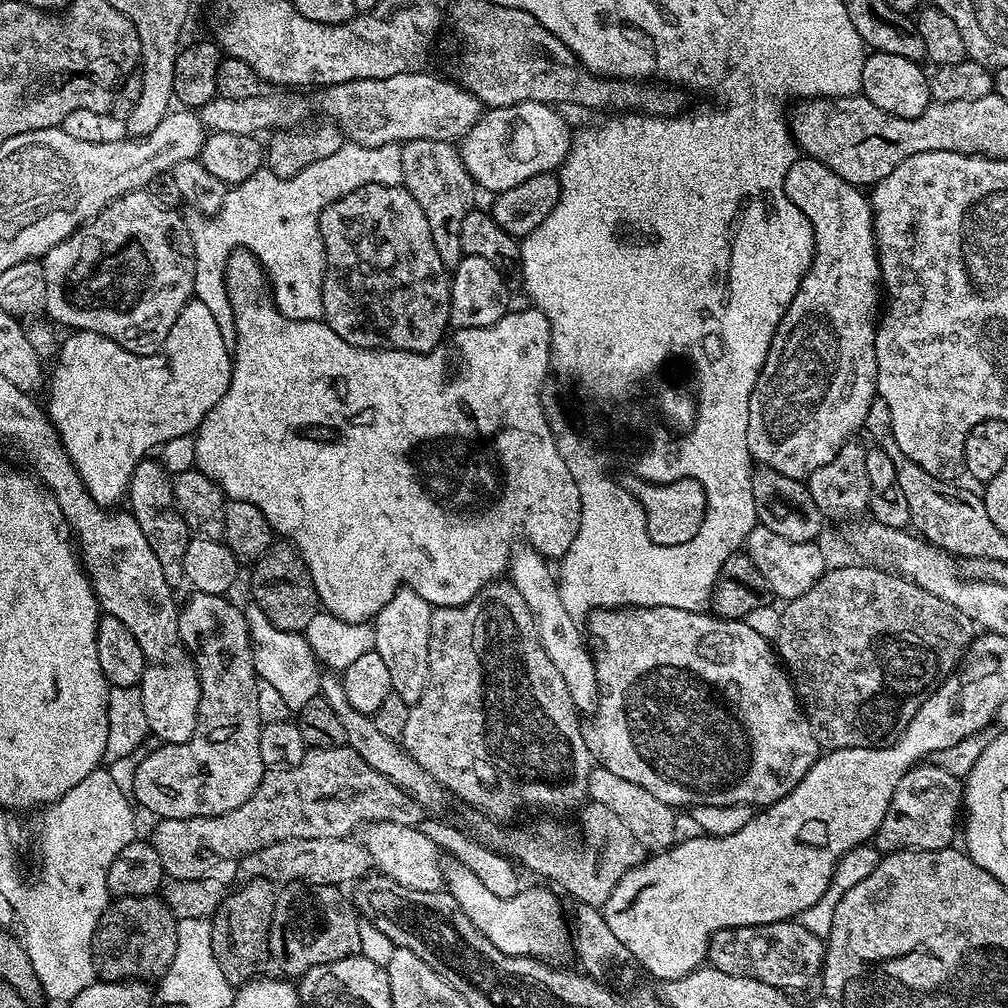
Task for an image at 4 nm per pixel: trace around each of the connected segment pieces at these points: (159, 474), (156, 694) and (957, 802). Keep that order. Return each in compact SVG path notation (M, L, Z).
M145 458L137 462L132 472L132 479L128 482L126 504L138 522L138 526L142 526L142 534L146 534L146 542L150 542L150 546L157 550L168 548L167 563L180 566L183 562L183 555L186 553L190 533L182 514L176 509L172 476L159 459Z
M169 659L163 666L148 667L138 685L142 710L146 710L148 731L165 744L181 744L189 740L194 734L200 713L200 679L196 665L191 659L183 659Z
M920 762L903 776L890 798L882 826L876 831L874 844L887 854L902 848L942 850L958 836L958 821L962 816L964 785L954 774L948 774L931 762Z

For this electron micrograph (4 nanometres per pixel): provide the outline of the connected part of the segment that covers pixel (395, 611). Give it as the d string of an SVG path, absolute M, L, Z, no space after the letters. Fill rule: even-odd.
M400 586L393 591L390 602L386 602L386 606L382 606L382 610L374 617L374 650L382 662L386 662L386 670L390 670L394 695L409 706L416 704L418 698L422 698L422 690L426 690L432 609L433 605L428 604L426 598L422 598L410 586Z

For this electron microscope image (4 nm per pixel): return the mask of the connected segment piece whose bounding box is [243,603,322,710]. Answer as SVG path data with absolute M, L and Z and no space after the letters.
M249 603L247 607L243 609L243 614L250 630L257 677L267 687L268 684L272 687L273 694L286 707L298 710L306 706L310 698L320 695L322 675L321 667L318 665L316 655L310 650L308 641L301 633L278 630L278 626L274 626L270 618L266 618L266 614L262 614L262 610L256 604Z

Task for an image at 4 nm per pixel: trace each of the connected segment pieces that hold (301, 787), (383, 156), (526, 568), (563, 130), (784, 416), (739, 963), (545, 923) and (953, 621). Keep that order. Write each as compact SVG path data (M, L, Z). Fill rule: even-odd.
M308 748L298 766L267 769L262 782L258 782L258 790L254 790L254 794L250 794L250 798L246 798L246 802L242 802L238 810L230 810L217 816L157 819L156 829L150 835L150 843L154 850L158 850L165 877L172 880L197 880L209 875L215 869L212 867L223 860L236 860L239 856L251 857L274 842L298 838L348 838L355 833L352 831L356 827L359 829L371 823L412 824L421 812L419 804L405 796L401 788L390 782L390 778L366 766L366 762L358 758L353 748Z
M345 142L327 158L310 162L306 170L298 170L290 178L259 170L241 184L229 187L225 200L216 214L204 218L190 236L194 263L195 299L210 310L222 338L232 342L236 338L236 323L232 307L222 302L222 273L230 254L237 250L252 253L264 269L270 285L272 303L291 320L323 320L322 282L328 263L324 261L324 247L320 237L320 215L330 202L358 190L358 186L381 184L403 185L401 145L366 146Z
M527 546L517 547L508 557L506 569L507 579L522 594L526 606L530 606L530 614L536 623L542 646L554 662L558 674L562 674L562 682L566 682L566 690L570 690L570 698L574 702L577 713L591 714L596 711L596 699L599 696L596 682L596 667L592 662L592 654L586 643L585 633L578 625L577 617L571 616L562 602L562 594L557 573L547 559L539 552Z
M518 102L514 106L502 106L501 108L489 108L479 116L477 121L470 126L467 133L461 136L458 140L458 151L462 162L466 166L466 170L470 174L473 184L479 186L481 189L484 188L491 194L499 194L510 190L510 186L518 186L518 182L526 182L526 178L530 178L534 174L542 174L543 172L555 173L559 169L560 165L564 163L565 157L568 156L569 149L572 148L572 137L574 135L573 129L568 129L568 124L559 116L557 109L550 104L543 104L542 102Z
M811 158L793 159L792 165L786 170L784 179L784 192L806 214L806 218L812 227L812 261L770 342L770 350L766 354L766 362L761 364L758 378L752 382L750 394L750 426L746 426L746 446L748 453L757 465L778 470L778 474L786 474L795 480L804 480L811 472L818 470L818 466L824 466L838 454L838 450L847 440L853 439L864 427L866 422L866 410L870 410L870 402L877 399L876 391L876 325L878 323L878 304L876 308L876 284L881 283L880 259L876 253L876 235L872 225L872 205L869 197L864 196L859 187L834 174L822 162Z
M795 919L779 920L758 926L723 928L708 942L707 963L726 974L754 978L781 990L804 988L821 975L824 967L825 941L815 936Z
M453 858L444 864L444 883L446 891L462 906L466 918L470 918L470 922L474 922L474 926L478 926L478 930L498 946L498 950L511 956L535 956L549 962L559 961L559 956L567 952L569 955L570 924L567 919L564 921L561 897L551 887L525 887L514 897L496 898L493 891L482 886L482 881L472 870Z
M860 562L855 563L848 564L845 568L829 567L822 579L814 586L810 586L810 590L806 590L806 594L787 601L783 605L784 608L779 609L780 621L774 648L788 673L788 679L792 681L792 687L796 690L796 699L800 701L804 716L814 730L816 743L824 750L879 748L893 743L900 733L906 730L908 719L920 709L926 697L932 695L939 688L940 683L956 671L960 661L965 659L968 645L972 643L978 632L974 621L966 618L966 614L962 614L962 610L958 610L958 606L950 606L950 602L944 602L942 598L930 594L930 590L922 590L922 586L897 576L895 572L875 566L865 566Z

